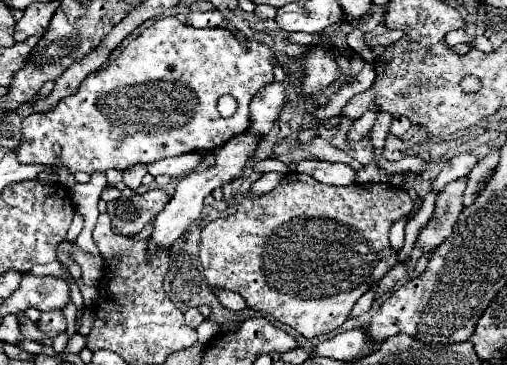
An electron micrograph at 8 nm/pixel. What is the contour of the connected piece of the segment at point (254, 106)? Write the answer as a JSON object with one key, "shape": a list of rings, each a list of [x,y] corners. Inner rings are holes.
{"shape":[[[271,81],[265,85],[261,91],[255,93],[255,97],[249,103],[249,129],[245,131],[247,135],[263,135],[269,133],[275,119],[279,117],[279,107],[285,101],[285,89],[279,81]]]}

